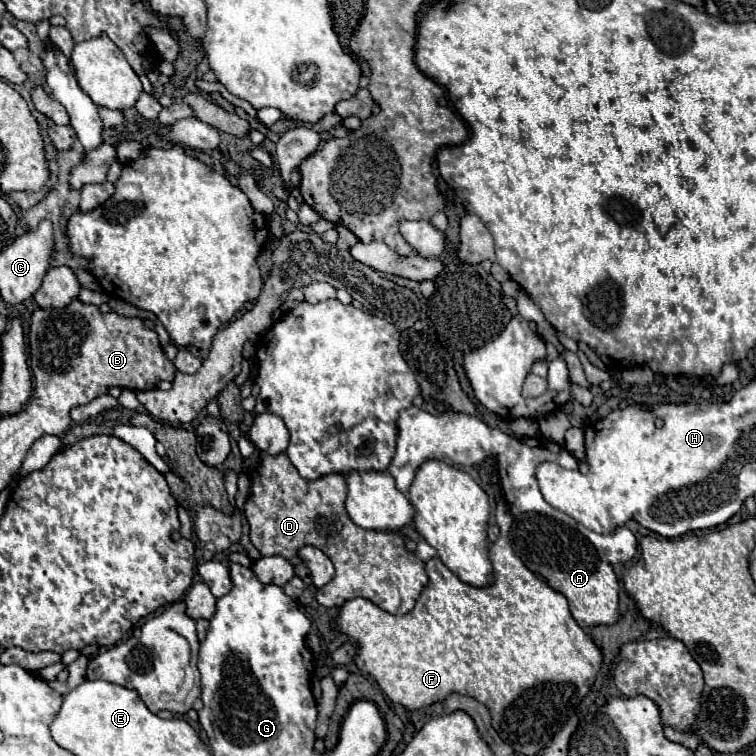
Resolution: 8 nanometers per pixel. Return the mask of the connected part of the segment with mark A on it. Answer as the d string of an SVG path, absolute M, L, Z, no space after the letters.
M527 512L515 516L509 538L515 554L525 562L525 566L533 574L543 576L553 590L561 592L569 600L569 610L579 626L583 624L593 628L611 626L617 622L617 576L611 564L603 562L599 554L595 554L595 546L591 546L591 542L587 542L587 538L577 528L543 514Z

